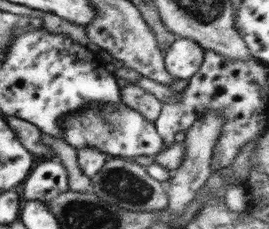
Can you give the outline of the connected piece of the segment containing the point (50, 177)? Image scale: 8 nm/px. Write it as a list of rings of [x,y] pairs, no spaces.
[[[46,160],[30,171],[24,184],[24,200],[47,203],[62,192],[69,191],[68,173],[61,162]]]

